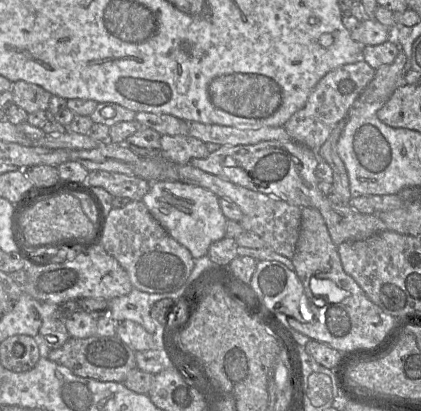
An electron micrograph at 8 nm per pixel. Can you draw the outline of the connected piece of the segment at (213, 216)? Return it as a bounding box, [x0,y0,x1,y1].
[142,181,227,259]

